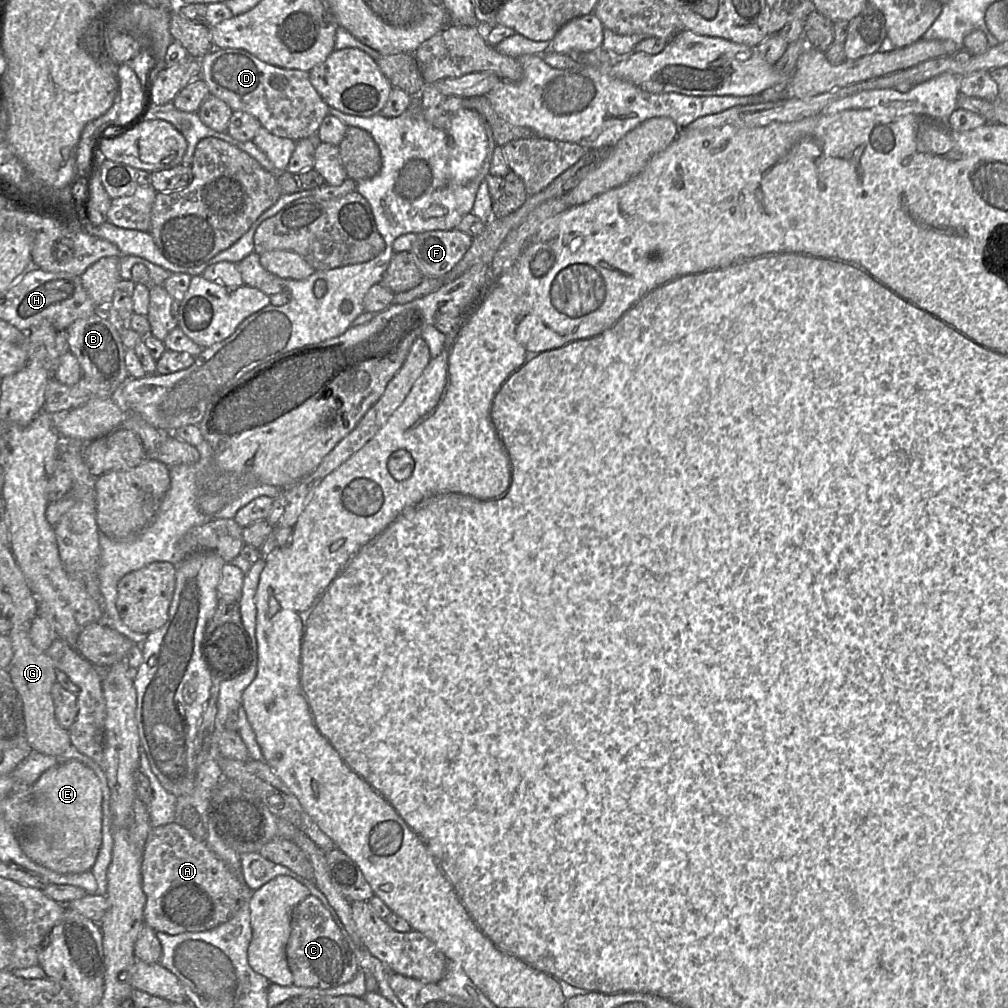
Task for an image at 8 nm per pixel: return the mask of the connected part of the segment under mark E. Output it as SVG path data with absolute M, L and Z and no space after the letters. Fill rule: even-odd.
M68 760L45 771L31 787L31 799L21 805L20 838L23 853L33 862L59 874L91 871L102 843L102 791L92 769L78 760Z

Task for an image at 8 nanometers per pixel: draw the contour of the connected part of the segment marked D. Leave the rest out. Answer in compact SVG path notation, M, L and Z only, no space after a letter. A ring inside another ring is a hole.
M213 49L200 59L201 75L211 95L224 101L232 111L243 111L259 120L270 133L292 140L315 138L322 120L328 115L329 105L312 86L309 72L286 69L259 60L244 49Z

